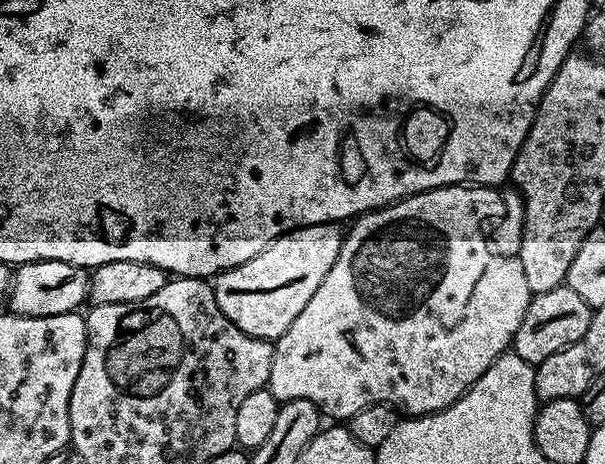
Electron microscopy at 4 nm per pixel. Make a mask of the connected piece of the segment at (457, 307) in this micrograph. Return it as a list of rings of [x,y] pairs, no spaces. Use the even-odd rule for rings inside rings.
[[[467,183],[462,185],[445,185],[441,189],[430,189],[424,193],[415,193],[411,197],[403,198],[402,201],[395,201],[391,205],[386,205],[383,209],[372,209],[370,213],[361,213],[358,217],[354,218],[350,222],[351,229],[349,225],[349,228],[344,232],[341,251],[337,255],[337,263],[333,263],[333,267],[329,267],[329,275],[325,275],[325,279],[321,279],[321,287],[317,287],[317,291],[313,291],[313,299],[309,299],[309,303],[305,303],[301,315],[297,315],[297,319],[293,319],[293,323],[289,323],[289,331],[285,331],[285,335],[281,335],[278,341],[274,342],[273,371],[269,375],[266,388],[271,390],[272,395],[280,403],[292,401],[293,399],[309,399],[309,403],[316,405],[326,416],[328,413],[331,419],[350,419],[353,415],[357,415],[357,411],[361,411],[361,407],[369,407],[370,405],[390,405],[392,409],[407,417],[425,417],[428,413],[439,413],[442,409],[448,409],[451,405],[454,405],[457,399],[465,396],[473,387],[473,383],[477,383],[477,379],[481,379],[481,375],[485,375],[485,371],[489,371],[489,367],[493,362],[502,353],[508,352],[512,348],[515,336],[517,335],[517,327],[521,327],[521,319],[525,319],[525,311],[529,307],[533,296],[528,286],[528,280],[525,279],[525,267],[521,267],[518,256],[503,257],[501,254],[495,253],[491,249],[491,242],[485,229],[483,233],[483,220],[486,217],[493,216],[494,213],[496,216],[503,212],[503,203],[500,194],[500,190],[495,187],[472,187]]]

